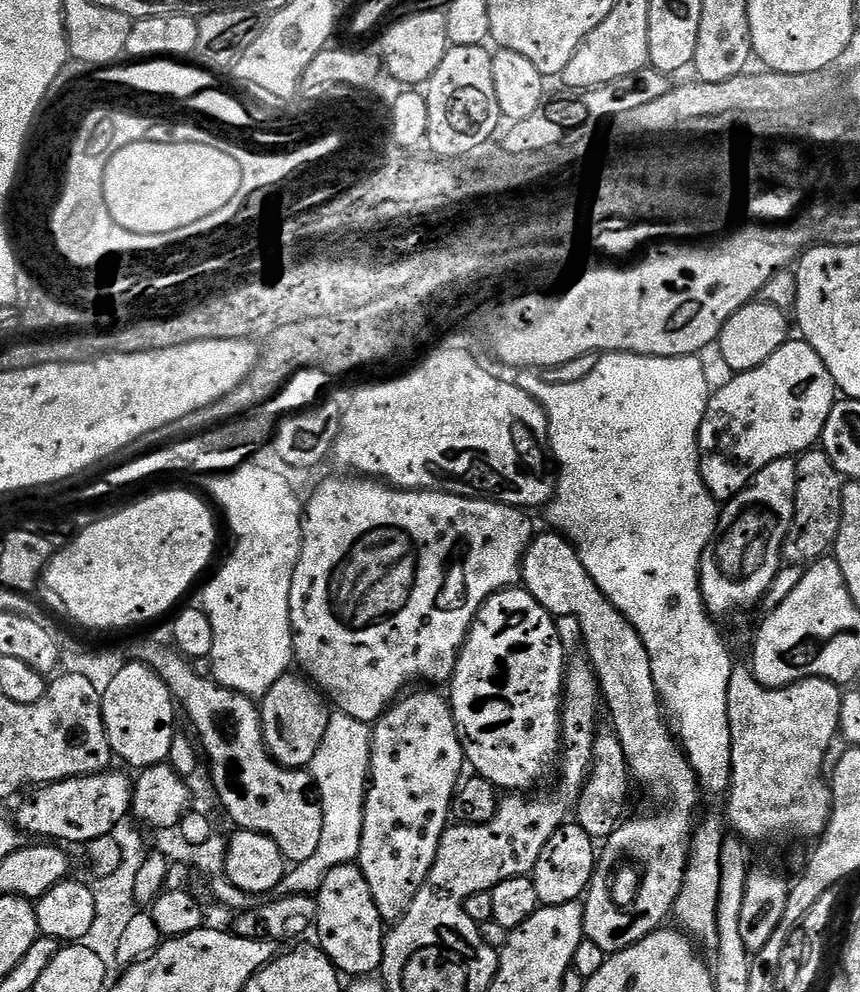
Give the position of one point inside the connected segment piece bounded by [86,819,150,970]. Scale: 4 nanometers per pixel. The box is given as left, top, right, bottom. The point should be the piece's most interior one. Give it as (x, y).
(115, 902)

